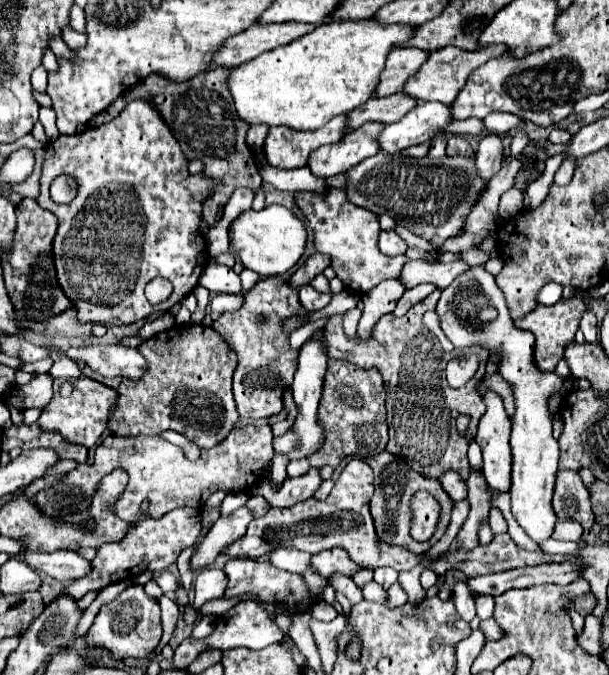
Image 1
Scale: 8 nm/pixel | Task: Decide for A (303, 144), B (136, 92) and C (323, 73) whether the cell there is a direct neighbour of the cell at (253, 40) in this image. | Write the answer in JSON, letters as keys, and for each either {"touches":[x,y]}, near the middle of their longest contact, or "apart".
{"A":"apart","B":{"touches":[220,67]},"C":{"touches":[275,48]}}

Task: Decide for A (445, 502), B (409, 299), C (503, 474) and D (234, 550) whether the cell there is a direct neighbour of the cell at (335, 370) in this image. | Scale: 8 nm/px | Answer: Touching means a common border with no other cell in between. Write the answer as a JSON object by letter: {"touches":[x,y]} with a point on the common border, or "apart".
{"A":{"touches":[374,454]},"B":"apart","C":"apart","D":{"touches":[359,457]}}

